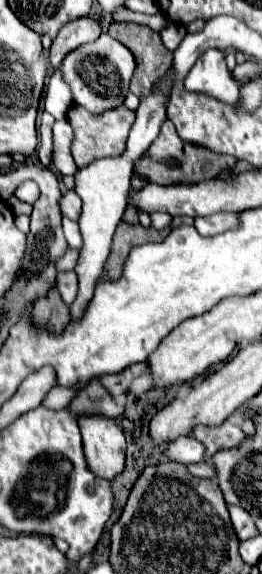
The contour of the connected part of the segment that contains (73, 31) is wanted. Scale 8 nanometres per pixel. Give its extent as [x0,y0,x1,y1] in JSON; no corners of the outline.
[49,17,101,67]

